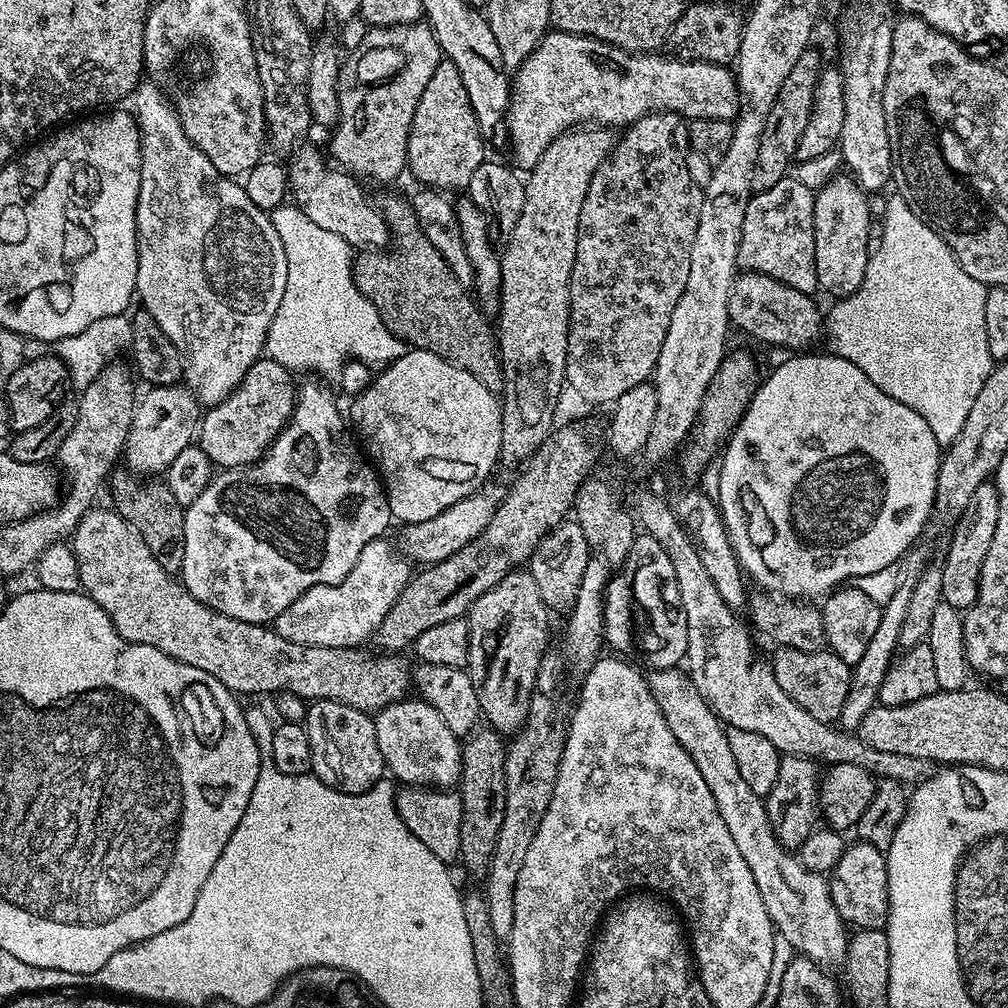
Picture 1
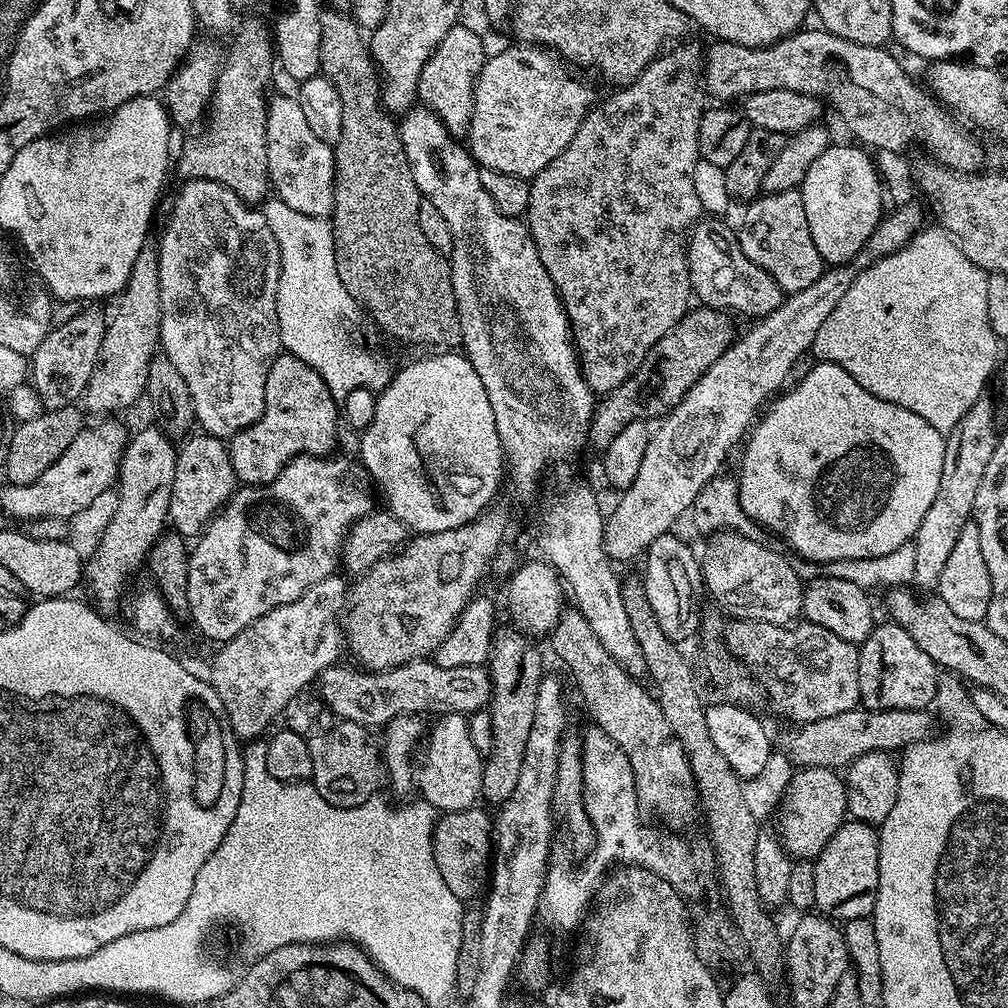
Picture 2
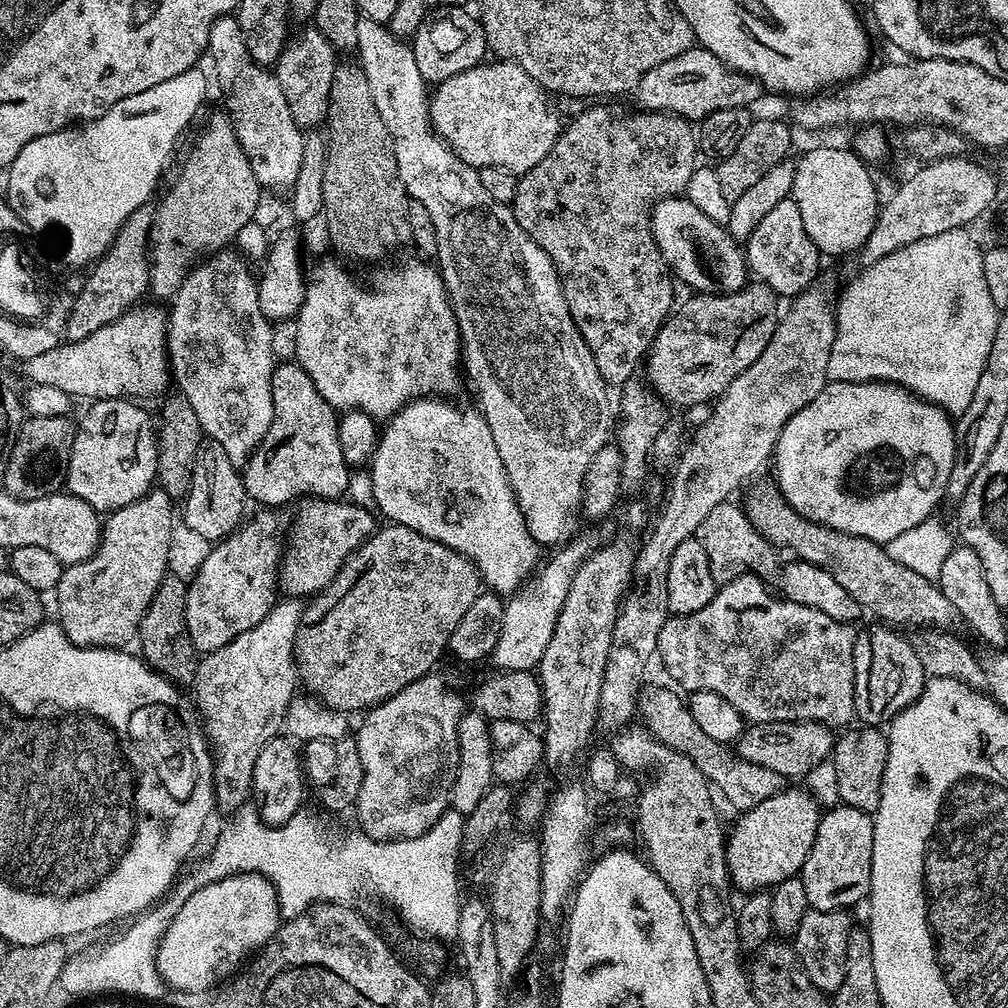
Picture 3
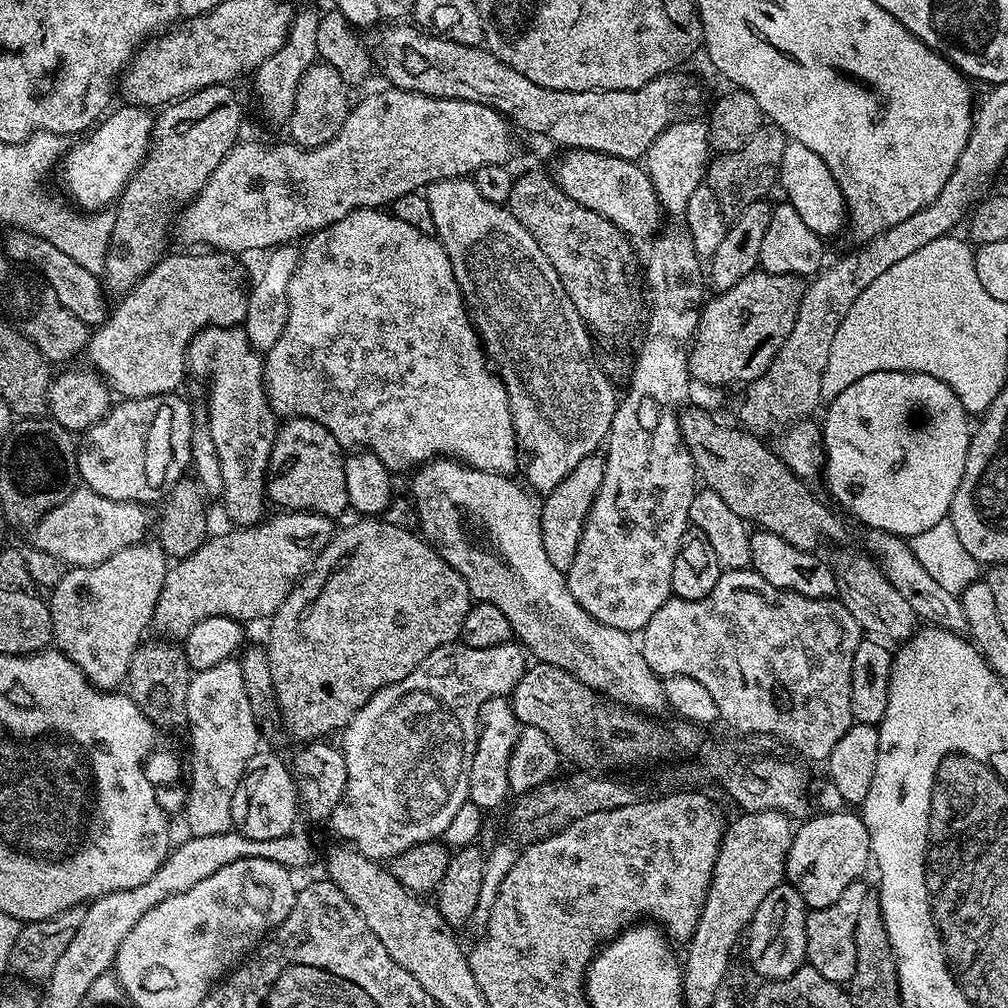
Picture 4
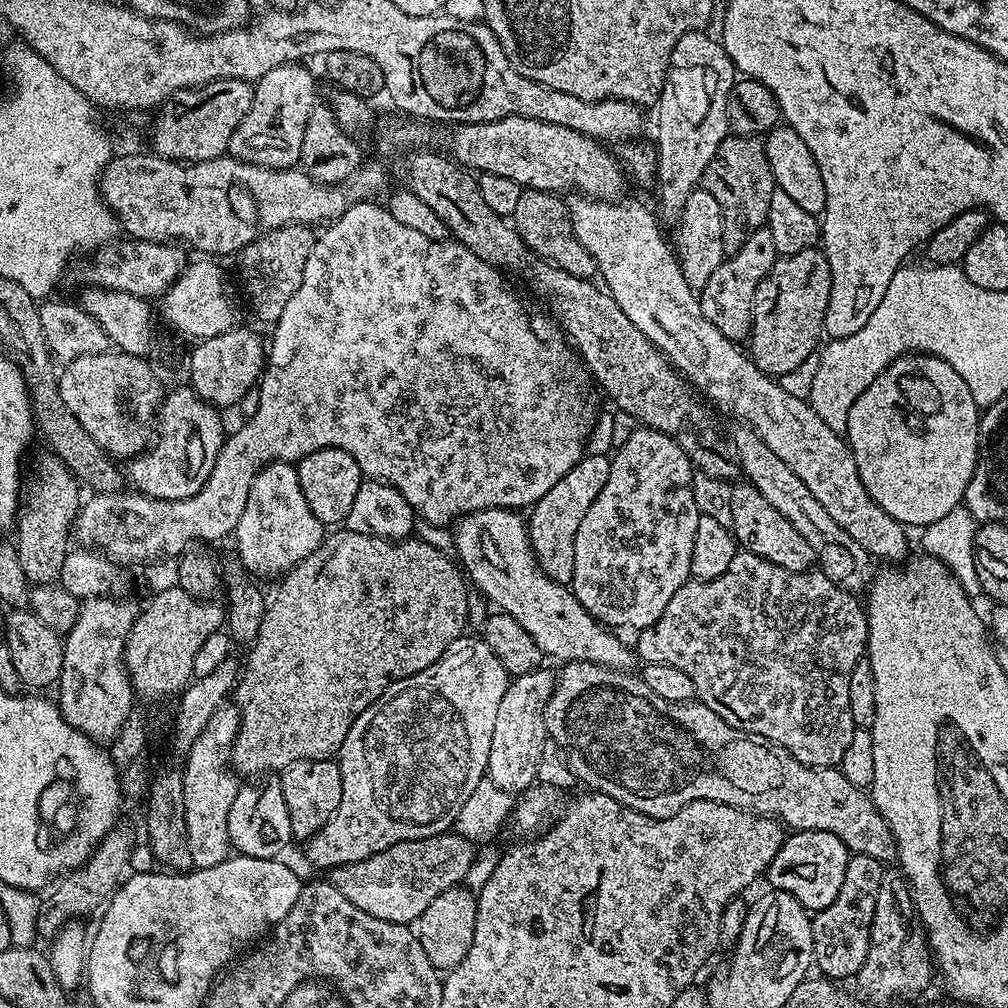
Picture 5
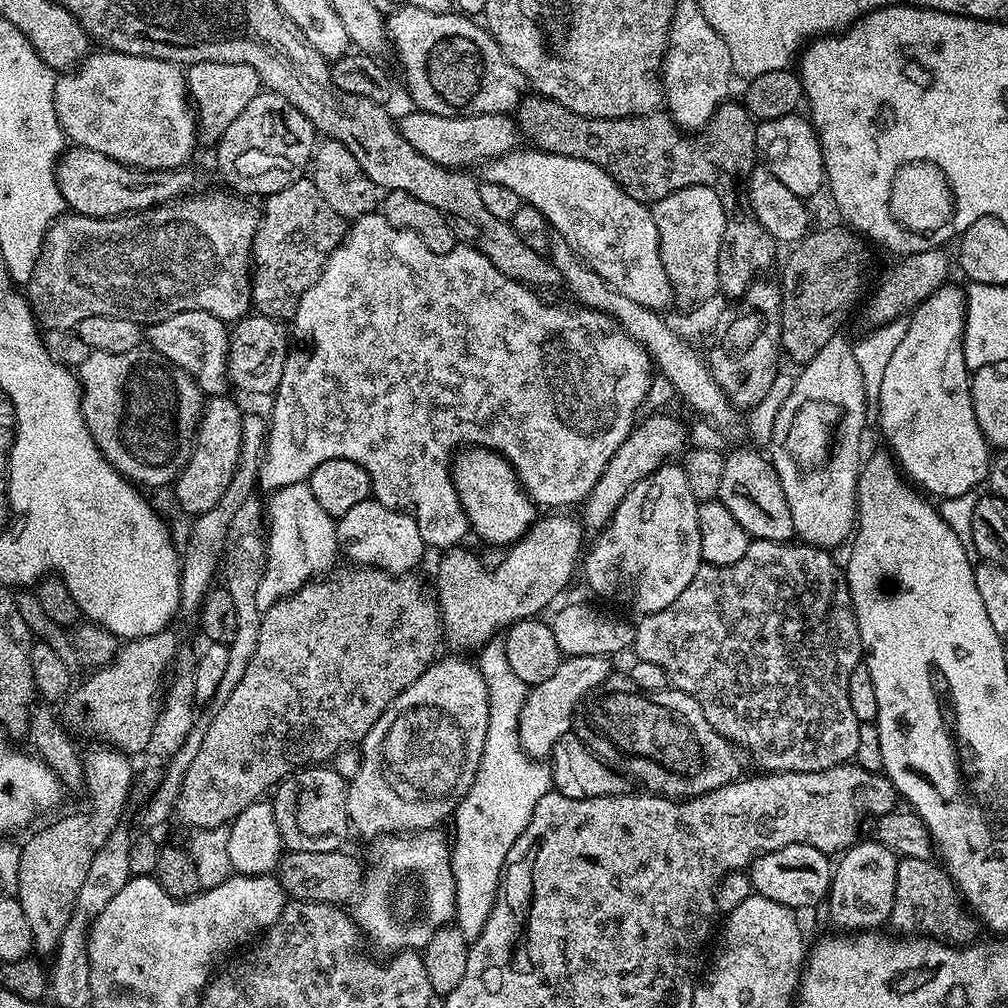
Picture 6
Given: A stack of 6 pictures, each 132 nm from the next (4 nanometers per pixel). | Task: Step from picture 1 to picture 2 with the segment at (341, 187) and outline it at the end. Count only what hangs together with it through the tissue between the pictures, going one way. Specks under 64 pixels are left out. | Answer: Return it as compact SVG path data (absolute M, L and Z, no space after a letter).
M295 95L276 96L267 101L266 154L268 178L275 195L302 214L327 217L336 189L336 158L333 145L318 140L310 130Z

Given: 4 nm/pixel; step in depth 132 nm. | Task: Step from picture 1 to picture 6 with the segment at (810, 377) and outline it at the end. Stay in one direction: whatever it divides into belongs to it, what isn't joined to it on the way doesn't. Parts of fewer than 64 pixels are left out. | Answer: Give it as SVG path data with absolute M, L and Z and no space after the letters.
M944 284L912 309L902 342L882 370L880 432L900 471L932 498L954 498L987 481L990 445L974 414L970 370L964 358L964 319L968 302L963 287Z

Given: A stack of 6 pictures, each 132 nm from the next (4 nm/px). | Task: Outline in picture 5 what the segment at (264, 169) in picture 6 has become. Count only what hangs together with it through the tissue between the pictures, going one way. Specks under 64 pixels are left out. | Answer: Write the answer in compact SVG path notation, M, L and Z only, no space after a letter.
M300 62L283 64L255 81L250 110L234 130L228 152L236 160L263 168L290 168L300 164L302 134L313 108L318 103L316 80Z

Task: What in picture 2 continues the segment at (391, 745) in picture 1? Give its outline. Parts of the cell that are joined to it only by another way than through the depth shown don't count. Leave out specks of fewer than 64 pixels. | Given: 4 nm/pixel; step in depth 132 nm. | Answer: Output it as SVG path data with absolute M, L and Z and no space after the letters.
M450 712L439 717L436 725L431 725L418 760L418 771L414 784L419 795L436 807L437 813L457 812L473 807L481 799L482 770L485 757L470 739L468 716L462 712Z

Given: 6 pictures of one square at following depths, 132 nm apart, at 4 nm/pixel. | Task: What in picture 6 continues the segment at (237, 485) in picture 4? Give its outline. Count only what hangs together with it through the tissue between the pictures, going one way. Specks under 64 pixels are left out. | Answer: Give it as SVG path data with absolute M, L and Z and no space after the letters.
M307 483L275 489L269 496L272 497L266 500L266 516L270 521L266 528L268 557L262 582L258 582L256 599L262 610L274 606L279 600L285 600L308 581L333 571L337 563L336 556L338 557L336 520L326 514L322 506L318 506Z

